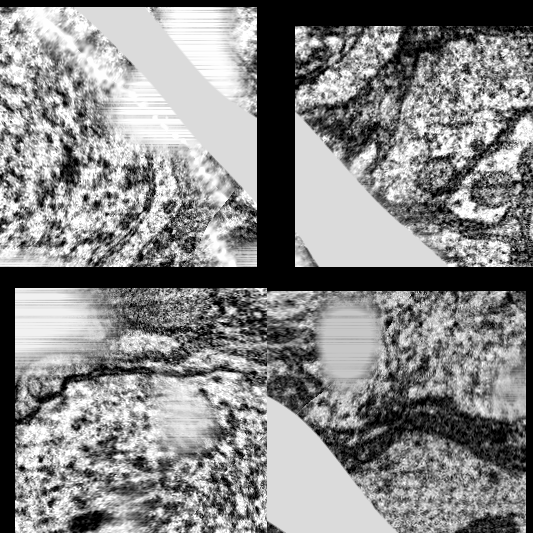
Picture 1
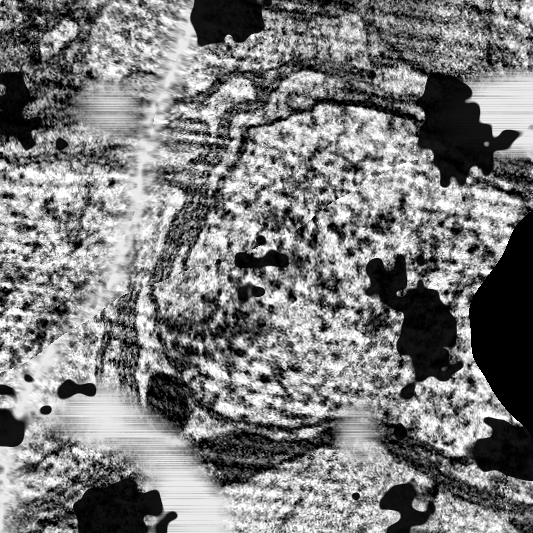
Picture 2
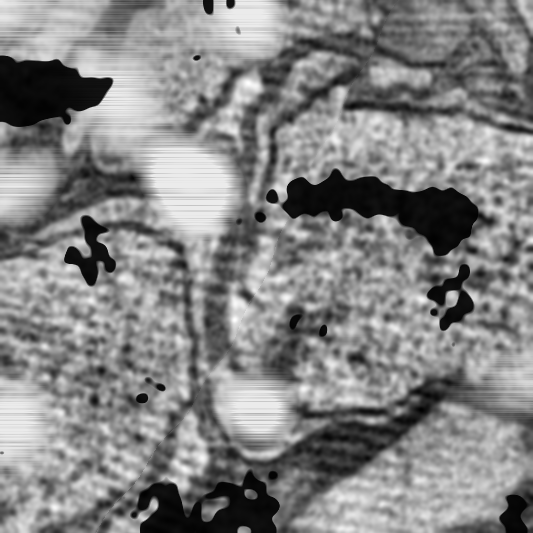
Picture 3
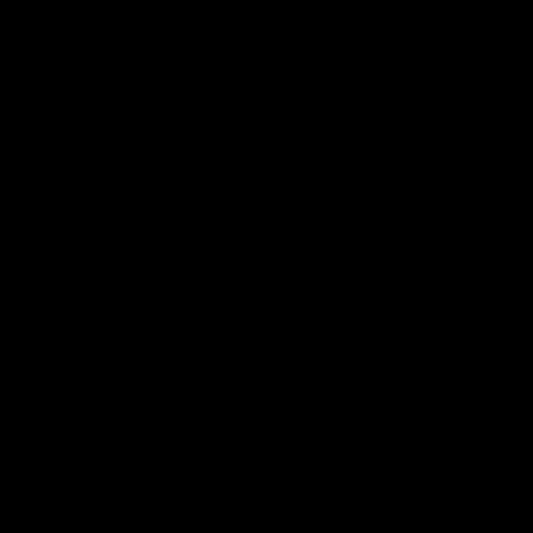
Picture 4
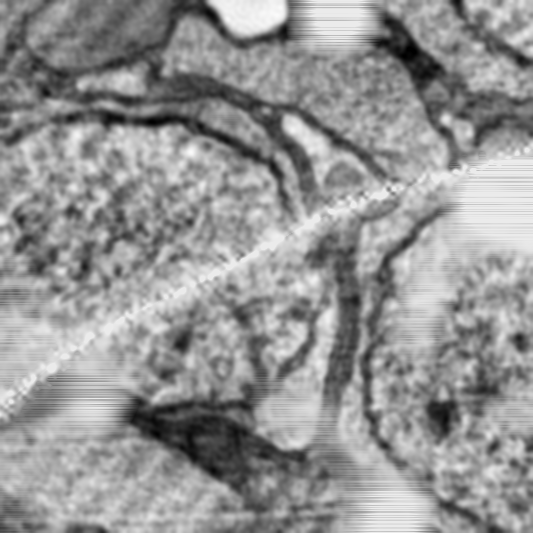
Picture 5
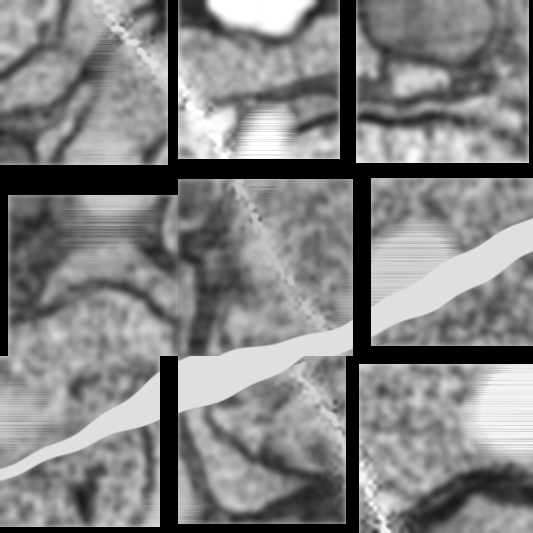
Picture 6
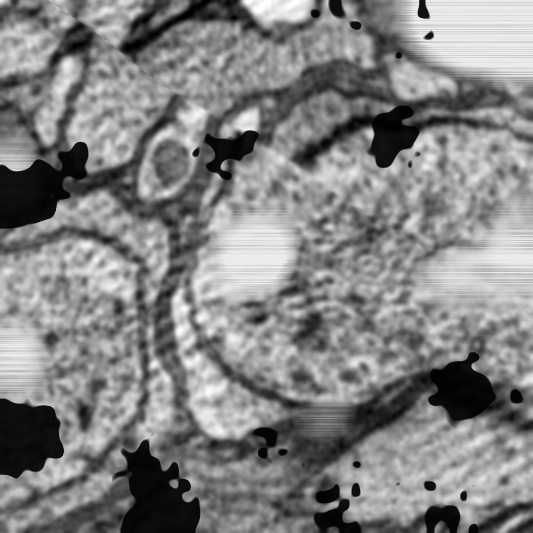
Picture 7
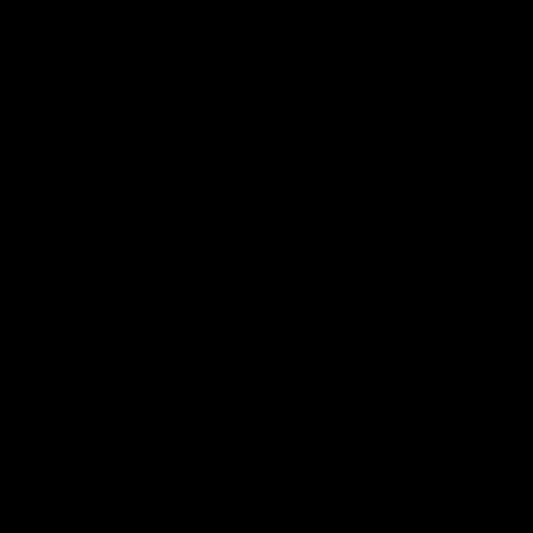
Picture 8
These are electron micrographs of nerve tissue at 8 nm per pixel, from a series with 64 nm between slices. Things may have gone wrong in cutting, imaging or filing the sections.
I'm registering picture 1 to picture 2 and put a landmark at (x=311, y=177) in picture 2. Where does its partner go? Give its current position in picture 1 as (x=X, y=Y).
(x=88, y=455)

